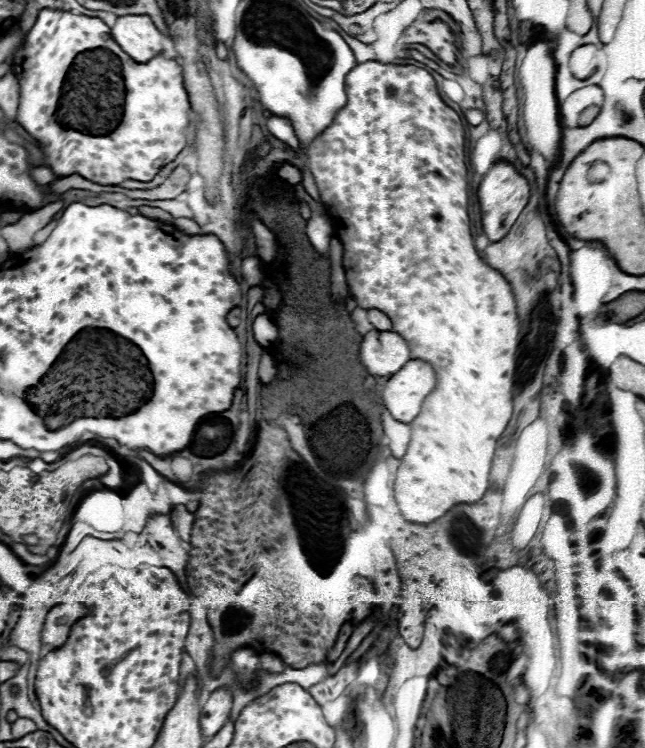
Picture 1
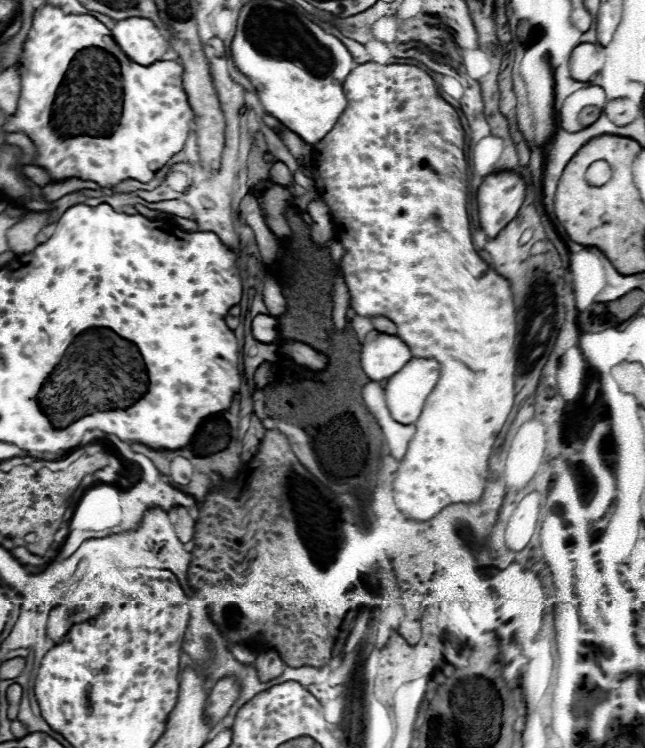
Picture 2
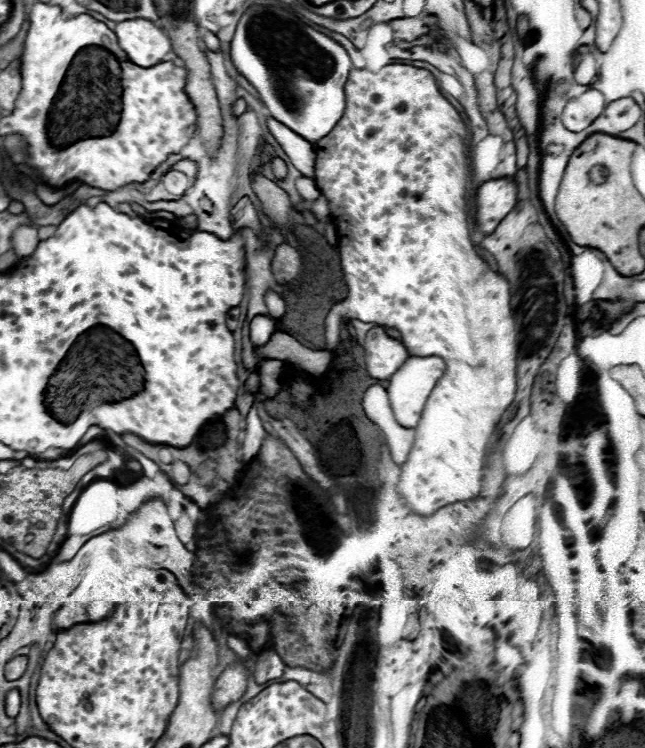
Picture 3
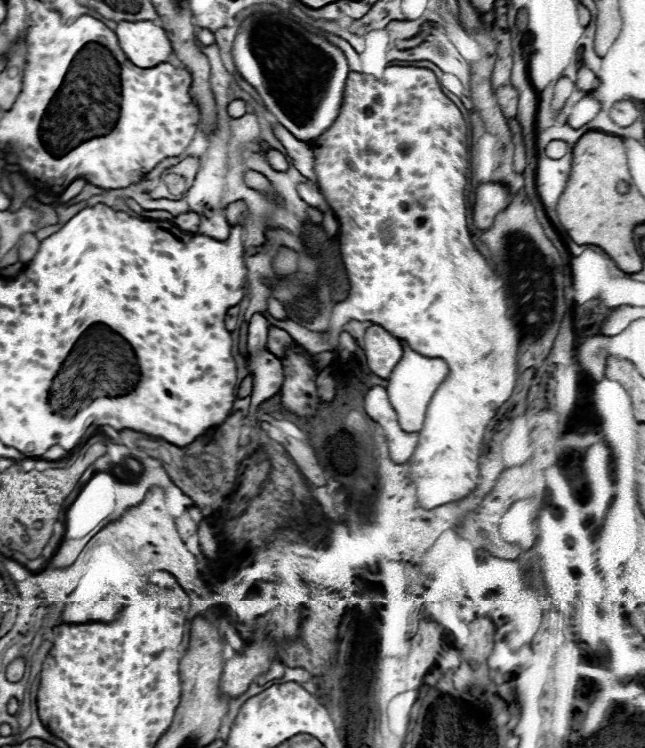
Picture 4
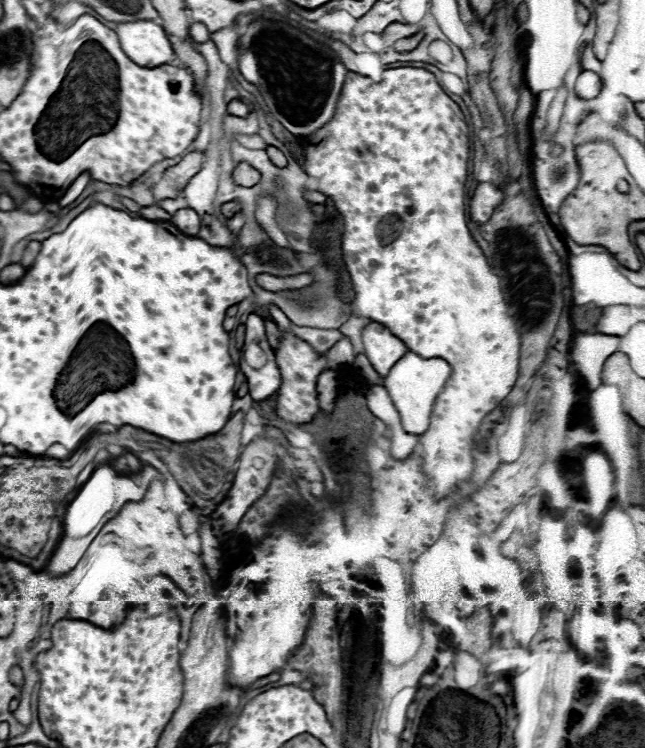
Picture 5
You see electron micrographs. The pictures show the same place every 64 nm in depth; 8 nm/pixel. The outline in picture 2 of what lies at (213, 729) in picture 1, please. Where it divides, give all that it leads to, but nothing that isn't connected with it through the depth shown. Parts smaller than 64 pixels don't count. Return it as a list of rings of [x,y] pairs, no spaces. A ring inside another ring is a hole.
[[[226,676],[214,684],[206,704],[206,716],[212,720],[212,724],[216,724],[226,716],[228,708],[238,700],[238,696],[240,696],[240,684],[234,676]]]

